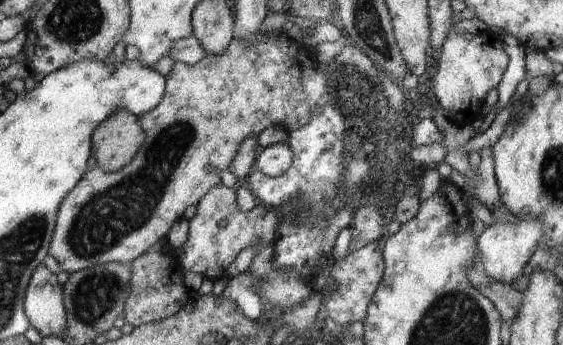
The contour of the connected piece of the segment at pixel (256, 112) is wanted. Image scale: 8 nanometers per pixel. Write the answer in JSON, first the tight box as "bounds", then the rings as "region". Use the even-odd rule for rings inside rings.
{"bounds":[48,29,332,274],"region":[[[289,29],[279,30],[279,32],[280,34],[275,37],[277,42],[273,42],[272,38],[267,38],[266,41],[247,45],[234,37],[227,46],[227,49],[218,56],[205,56],[195,65],[174,62],[171,71],[164,77],[166,79],[166,90],[163,101],[155,109],[139,117],[141,127],[144,129],[146,135],[146,140],[139,148],[139,151],[133,156],[133,159],[119,171],[113,173],[105,173],[99,165],[91,171],[86,171],[78,181],[78,184],[63,198],[57,214],[55,231],[48,253],[48,256],[52,255],[55,257],[61,270],[72,274],[73,272],[78,272],[96,265],[108,264],[109,262],[130,264],[142,253],[145,253],[154,243],[165,241],[172,223],[177,221],[177,219],[183,218],[185,208],[189,207],[189,205],[197,205],[199,200],[210,189],[222,183],[221,172],[228,169],[231,160],[236,156],[241,144],[249,136],[255,132],[260,134],[267,127],[275,127],[275,125],[281,125],[288,133],[294,132],[306,126],[311,121],[315,109],[319,110],[330,103],[332,98],[328,90],[330,81],[324,66],[321,66],[311,56],[312,51],[300,43],[290,33],[291,31]]]}

